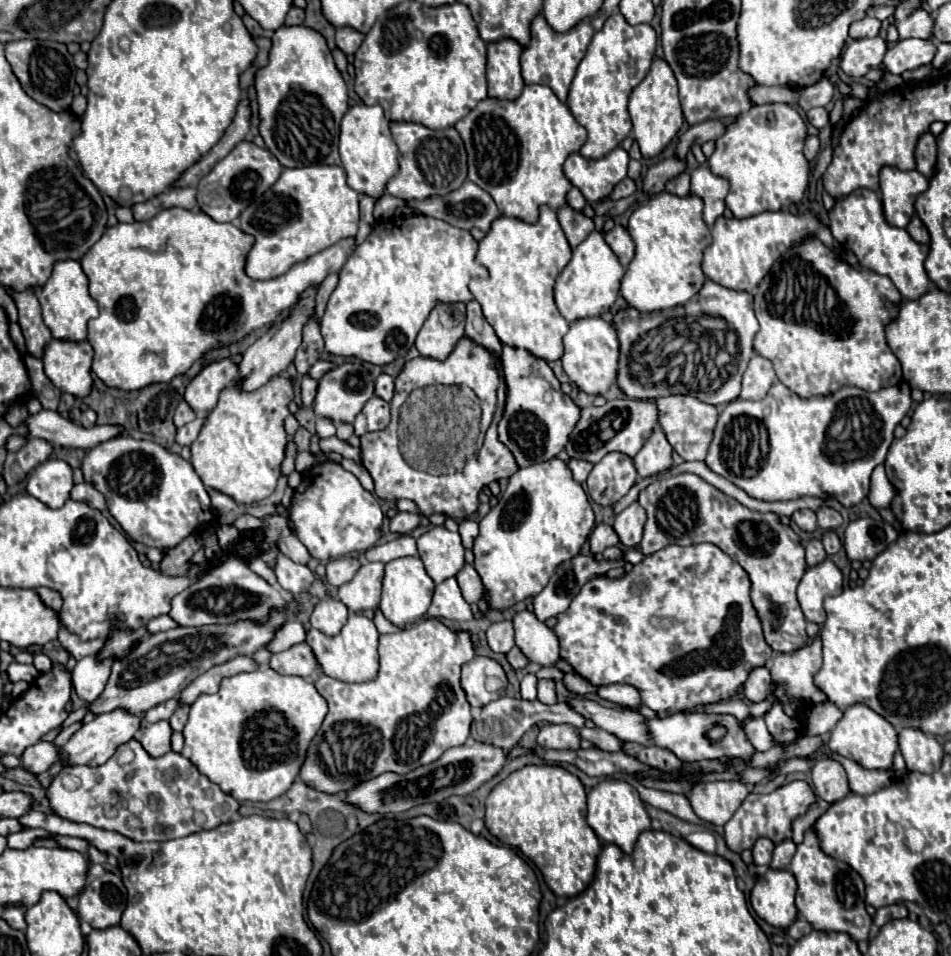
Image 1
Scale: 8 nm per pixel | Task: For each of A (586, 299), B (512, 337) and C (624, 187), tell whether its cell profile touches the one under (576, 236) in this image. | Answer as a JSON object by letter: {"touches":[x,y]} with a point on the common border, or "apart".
{"A":{"touches":[584,239]},"B":{"touches":[563,230]},"C":"apart"}

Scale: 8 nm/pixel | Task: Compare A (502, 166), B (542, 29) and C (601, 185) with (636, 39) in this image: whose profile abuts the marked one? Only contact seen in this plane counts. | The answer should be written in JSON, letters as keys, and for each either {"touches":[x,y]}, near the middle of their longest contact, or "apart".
{"A":{"touches":[577,123]},"B":{"touches":[583,57]},"C":{"touches":[598,157]}}

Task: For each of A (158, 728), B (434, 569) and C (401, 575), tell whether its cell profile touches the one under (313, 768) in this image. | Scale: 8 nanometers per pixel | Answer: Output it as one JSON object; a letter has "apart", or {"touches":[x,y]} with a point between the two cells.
{"A":"apart","B":"apart","C":{"touches":[414,623]}}

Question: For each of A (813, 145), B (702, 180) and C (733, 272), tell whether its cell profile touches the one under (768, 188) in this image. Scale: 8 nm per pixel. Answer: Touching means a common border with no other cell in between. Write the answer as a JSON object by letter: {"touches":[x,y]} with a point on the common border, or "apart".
{"A":{"touches":[803,152]},"B":{"touches":[725,179]},"C":{"touches":[760,213]}}

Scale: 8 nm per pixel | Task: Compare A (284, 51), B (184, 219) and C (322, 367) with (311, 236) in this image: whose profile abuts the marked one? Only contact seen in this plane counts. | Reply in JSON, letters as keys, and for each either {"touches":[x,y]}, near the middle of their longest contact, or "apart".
{"A":{"touches":[312,165]},"B":{"touches":[291,266]},"C":"apart"}

